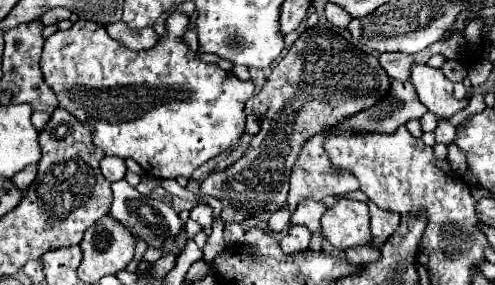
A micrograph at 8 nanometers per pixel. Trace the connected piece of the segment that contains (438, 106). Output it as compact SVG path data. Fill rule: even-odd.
M414 63L410 83L416 87L420 101L438 117L448 119L456 111L464 109L468 101L458 101L452 95L452 81L444 77L442 69L430 67L426 63Z

